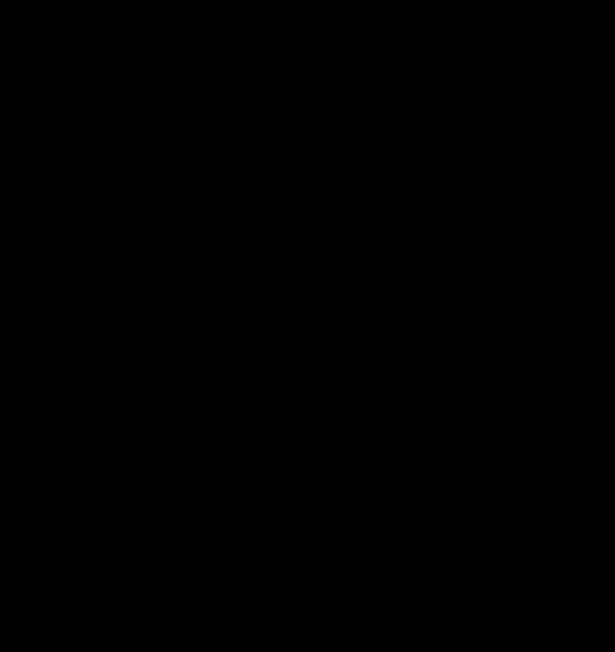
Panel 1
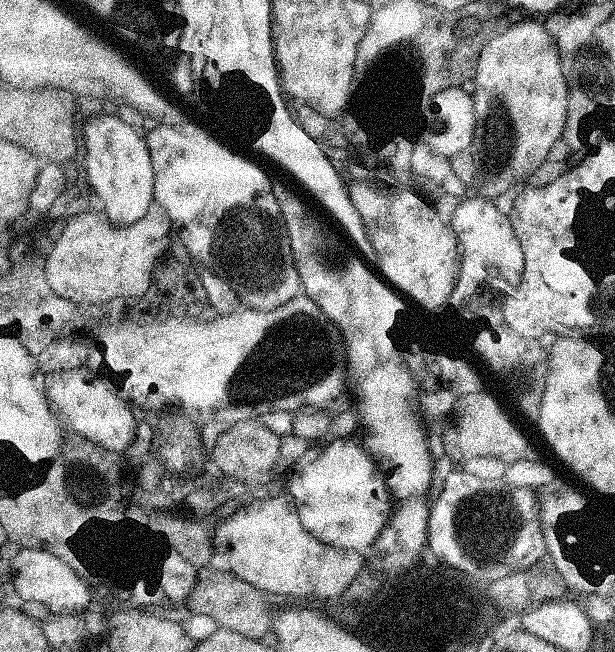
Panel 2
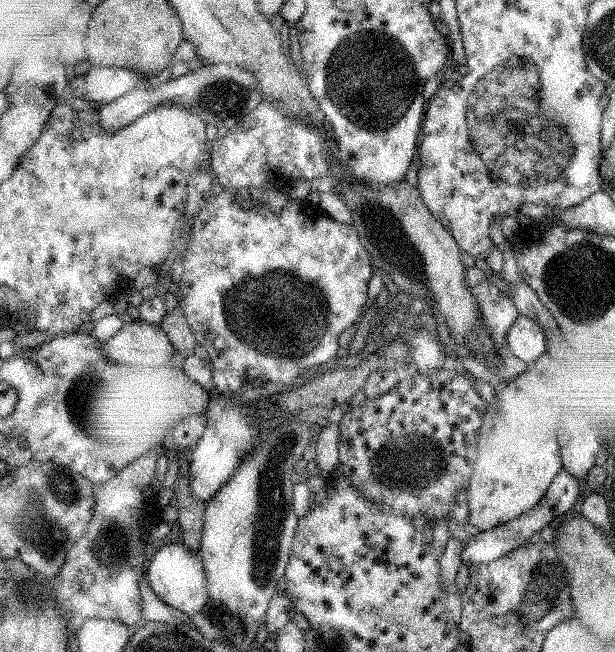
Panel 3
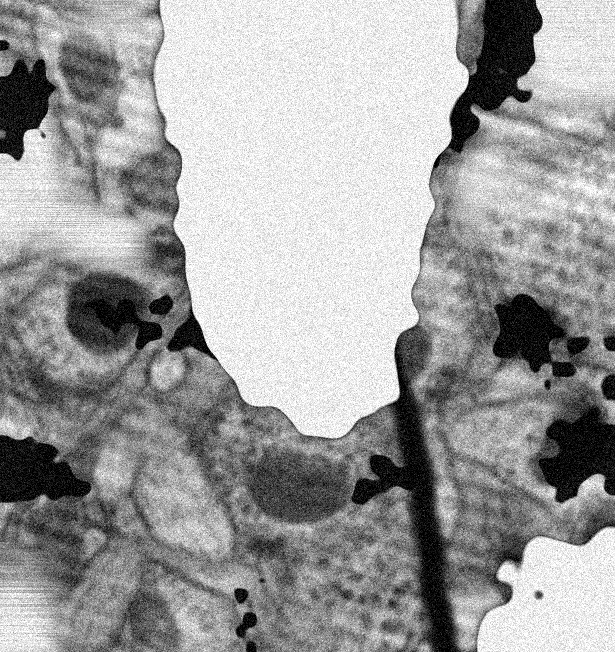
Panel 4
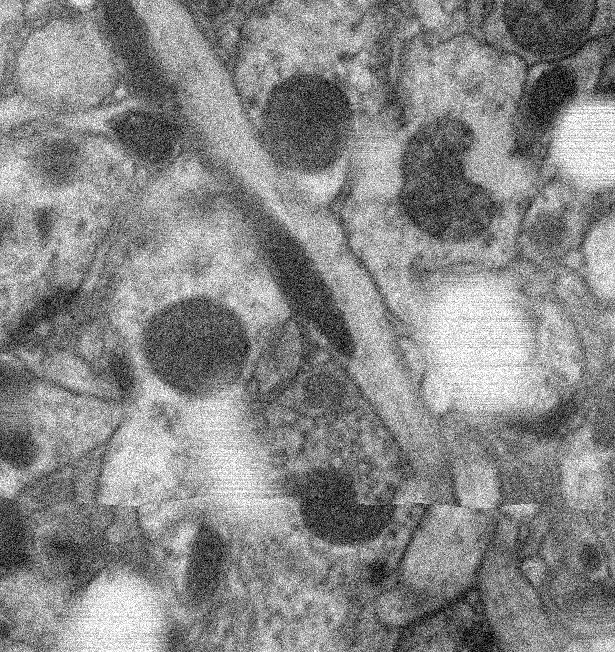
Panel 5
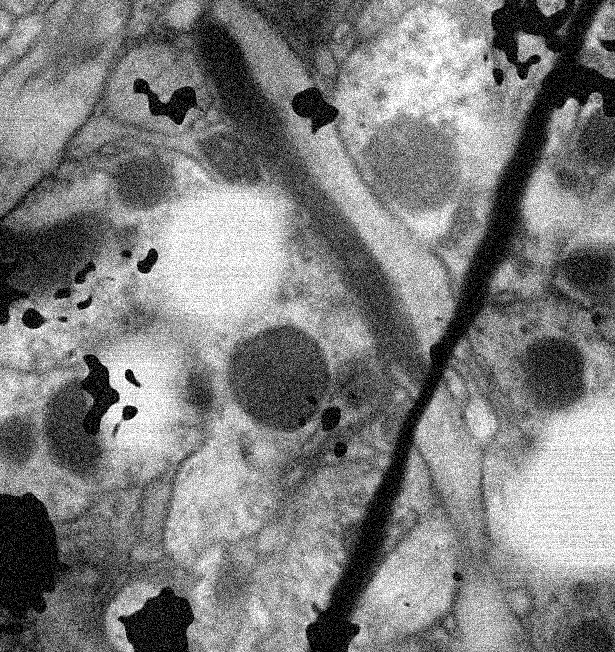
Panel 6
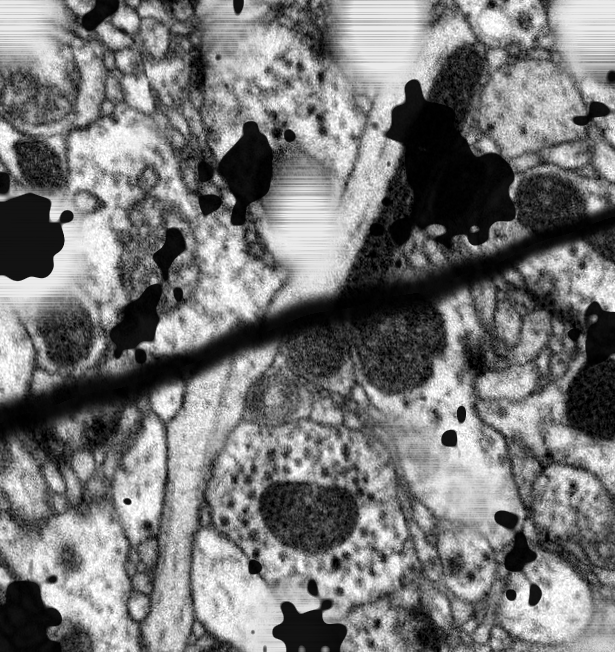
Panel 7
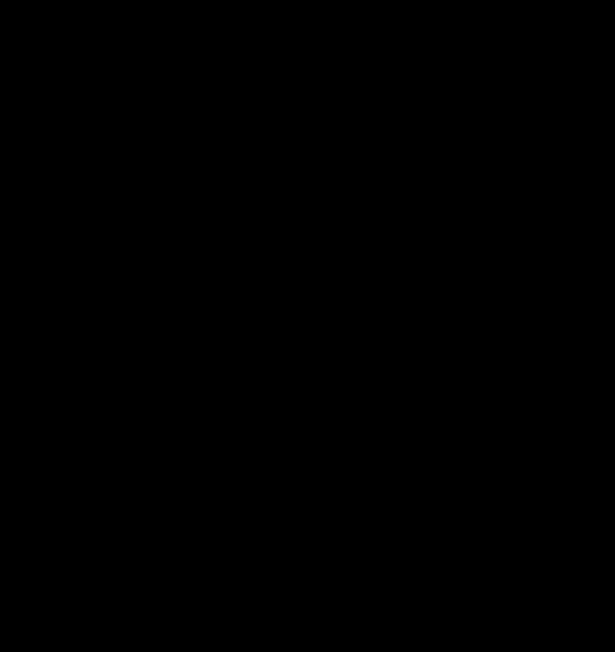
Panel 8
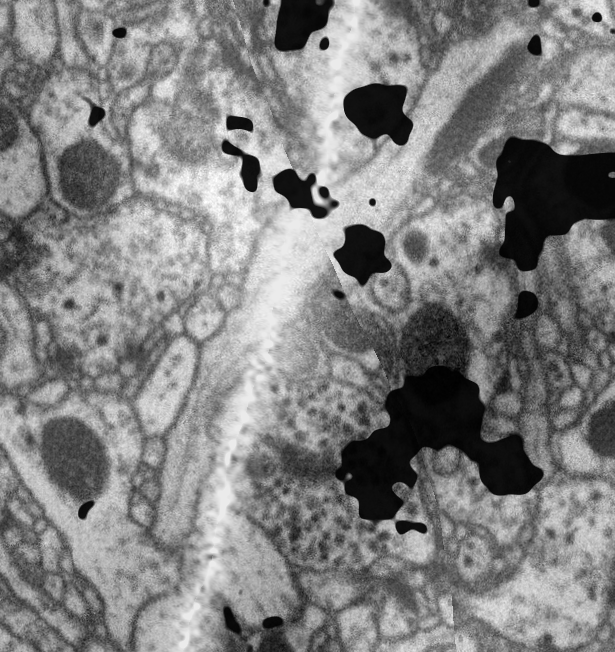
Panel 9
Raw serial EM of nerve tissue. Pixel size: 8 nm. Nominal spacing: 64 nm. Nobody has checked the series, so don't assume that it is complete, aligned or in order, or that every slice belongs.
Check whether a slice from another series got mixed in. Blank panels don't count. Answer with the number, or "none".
2

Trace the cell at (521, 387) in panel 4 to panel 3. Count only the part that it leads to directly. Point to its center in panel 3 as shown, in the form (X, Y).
(138, 344)

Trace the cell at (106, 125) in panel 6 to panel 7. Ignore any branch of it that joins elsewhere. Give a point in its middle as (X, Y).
(614, 169)

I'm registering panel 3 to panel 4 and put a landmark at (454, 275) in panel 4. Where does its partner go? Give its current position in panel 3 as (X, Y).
(204, 236)

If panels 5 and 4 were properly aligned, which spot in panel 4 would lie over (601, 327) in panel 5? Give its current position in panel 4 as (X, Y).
(3, 292)

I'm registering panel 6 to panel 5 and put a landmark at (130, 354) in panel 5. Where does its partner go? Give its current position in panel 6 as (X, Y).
(209, 380)

